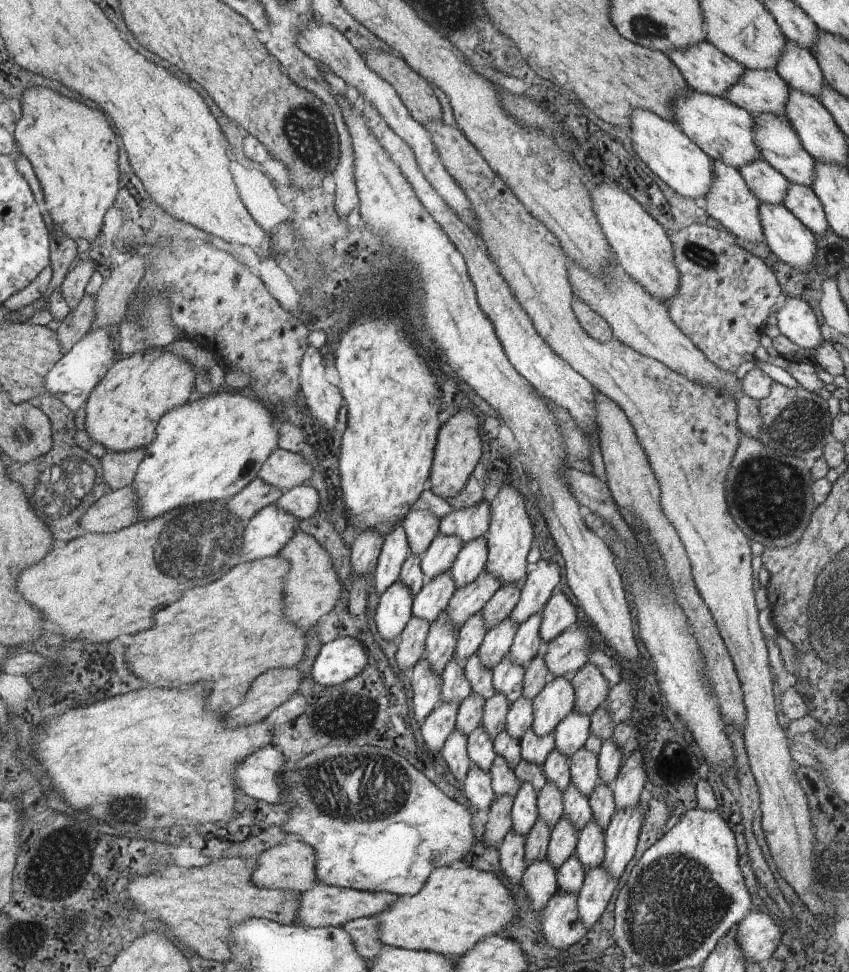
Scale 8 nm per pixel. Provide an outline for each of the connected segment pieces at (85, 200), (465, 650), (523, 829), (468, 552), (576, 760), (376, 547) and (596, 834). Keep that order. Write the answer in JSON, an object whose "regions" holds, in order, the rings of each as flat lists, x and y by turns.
{"regions":[[[30,88,22,97,22,118,12,129,12,136,26,156,44,190,45,205,52,222,72,241,86,239,92,243,103,230,104,218,118,196,118,142,100,110,88,108,72,98,56,94,48,88]],[[478,610,460,627,458,644,455,650,456,660,464,665,466,660,480,648,486,633,486,624,484,624,482,610]],[[530,782,522,783,516,796,513,797,511,814,514,832,520,836,527,836,539,818,537,794]],[[485,536,462,546,454,565,449,571,452,581,458,588,468,586,485,570,487,543]],[[582,746,582,748,571,757,571,782,584,796,589,796,589,794,594,792,596,782,599,779,598,755,596,752,586,750,586,746]],[[362,531,352,546,350,556,351,574,362,577,369,572,372,562,379,558,384,538,375,531]],[[594,818,590,819,584,828,579,831,575,854,584,866,584,870,596,868,603,862,605,855,604,828,596,824]]]}

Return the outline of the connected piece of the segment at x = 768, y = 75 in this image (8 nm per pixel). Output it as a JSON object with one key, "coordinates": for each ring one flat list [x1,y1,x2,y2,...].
{"coordinates":[[774,69,746,70,743,79,727,93,727,100,751,115,783,114,789,98,789,87]]}

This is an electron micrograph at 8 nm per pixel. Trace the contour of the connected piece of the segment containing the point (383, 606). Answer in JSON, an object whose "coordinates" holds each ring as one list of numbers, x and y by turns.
{"coordinates":[[398,580,382,592,379,599,374,612,376,630,382,638,392,640,401,634,412,618,412,592,408,586,403,586]]}

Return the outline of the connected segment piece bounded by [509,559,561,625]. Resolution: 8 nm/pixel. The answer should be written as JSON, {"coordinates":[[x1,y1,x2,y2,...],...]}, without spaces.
{"coordinates":[[541,559,537,564,538,568,525,578,520,602,509,616,518,625,541,612,561,579,560,568,554,561]]}

